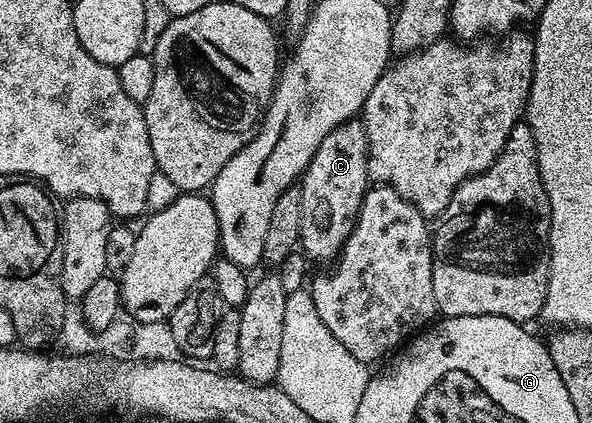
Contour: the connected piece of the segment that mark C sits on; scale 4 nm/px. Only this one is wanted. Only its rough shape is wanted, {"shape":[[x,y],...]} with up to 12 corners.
{"shape":[[360,118],[323,137],[299,186],[300,250],[338,256],[371,186]]}

